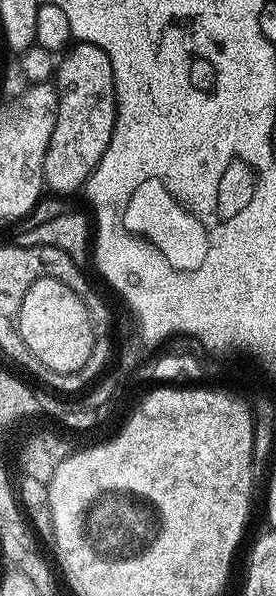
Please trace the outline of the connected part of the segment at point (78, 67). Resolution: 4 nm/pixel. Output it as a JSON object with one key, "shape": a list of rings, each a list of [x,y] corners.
{"shape":[[[76,42],[58,60],[57,86],[57,125],[53,125],[53,137],[49,137],[49,149],[45,153],[43,182],[50,190],[52,187],[67,195],[86,184],[113,137],[115,70],[107,54],[97,49],[97,45]]]}

